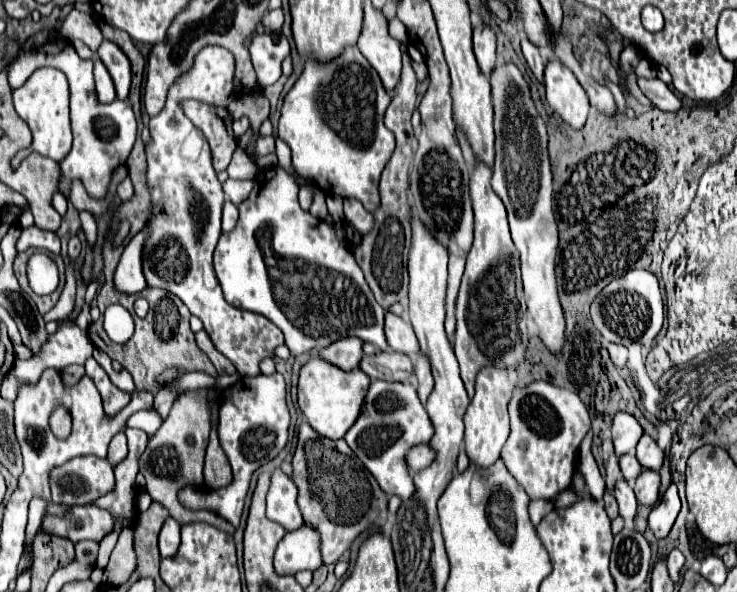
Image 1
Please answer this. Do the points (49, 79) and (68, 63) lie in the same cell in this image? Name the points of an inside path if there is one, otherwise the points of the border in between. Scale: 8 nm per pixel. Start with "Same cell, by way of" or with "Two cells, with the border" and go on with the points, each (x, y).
Two cells, with the border (13, 89), (21, 88), (21, 85), (24, 85), (25, 81), (40, 68), (50, 67), (61, 70), (69, 82), (69, 111), (72, 129)

